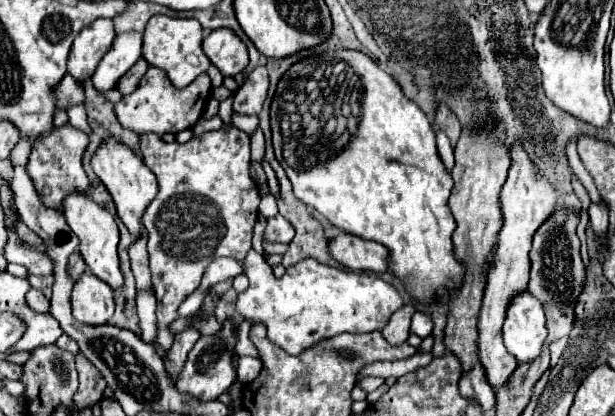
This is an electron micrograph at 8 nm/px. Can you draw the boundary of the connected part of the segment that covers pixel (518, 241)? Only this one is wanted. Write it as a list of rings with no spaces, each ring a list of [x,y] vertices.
[[[522,146],[512,148],[512,166],[508,172],[508,180],[502,186],[500,194],[500,206],[504,214],[504,226],[500,228],[498,234],[498,246],[496,246],[496,258],[494,258],[494,268],[488,274],[488,284],[484,290],[484,302],[480,310],[480,322],[478,322],[478,332],[480,332],[480,364],[486,370],[486,378],[490,386],[504,386],[508,384],[512,372],[516,370],[516,358],[504,350],[504,340],[500,338],[502,322],[504,322],[504,310],[508,310],[508,302],[516,298],[516,294],[522,294],[528,288],[528,272],[530,272],[530,248],[532,248],[532,234],[536,232],[536,226],[548,218],[548,214],[554,212],[554,204],[558,198],[558,192],[550,186],[546,178],[542,178],[530,158],[526,156]]]

